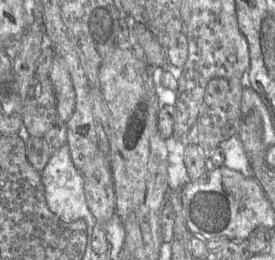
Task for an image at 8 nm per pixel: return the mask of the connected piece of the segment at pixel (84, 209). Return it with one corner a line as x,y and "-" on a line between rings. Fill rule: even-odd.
68,143
64,144
50,157
44,170
41,172
41,178
49,209
65,222
83,219
87,224
87,234
92,233
93,236
93,228
97,221
87,205
84,191
84,176
73,163

